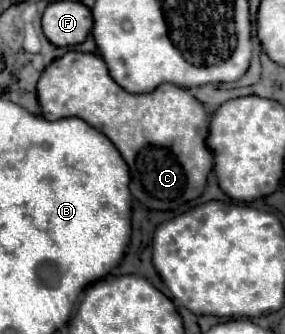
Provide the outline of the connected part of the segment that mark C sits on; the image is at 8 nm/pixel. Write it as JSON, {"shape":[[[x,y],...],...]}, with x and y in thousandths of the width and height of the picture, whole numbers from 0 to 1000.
{"shape":[[[239,153],[232,165],[182,183],[154,207],[133,243],[133,308],[147,320],[147,344],[168,362],[204,362],[225,350],[281,350],[309,374],[358,392],[407,434],[407,446],[449,488],[463,530],[456,572],[470,596],[484,596],[498,614],[547,632],[611,632],[646,608],[709,584],[723,530],[744,506],[744,458],[716,440],[716,416],[730,404],[730,344],[709,308],[681,296],[653,266],[618,260],[604,249],[575,249],[540,278],[456,284],[400,249],[351,165]]]}

